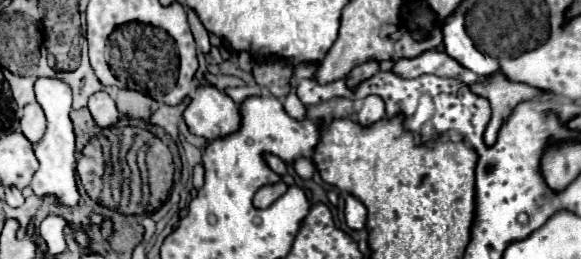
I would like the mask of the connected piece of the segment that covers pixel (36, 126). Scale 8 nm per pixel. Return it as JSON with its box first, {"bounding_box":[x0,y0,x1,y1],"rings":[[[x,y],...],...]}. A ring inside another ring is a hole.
{"bounding_box":[20,103,46,141],"rings":[[[28,103],[24,109],[22,109],[22,119],[20,119],[20,125],[22,125],[22,133],[32,141],[40,141],[40,137],[44,135],[44,129],[46,129],[46,117],[44,117],[44,111],[38,103]]]}

